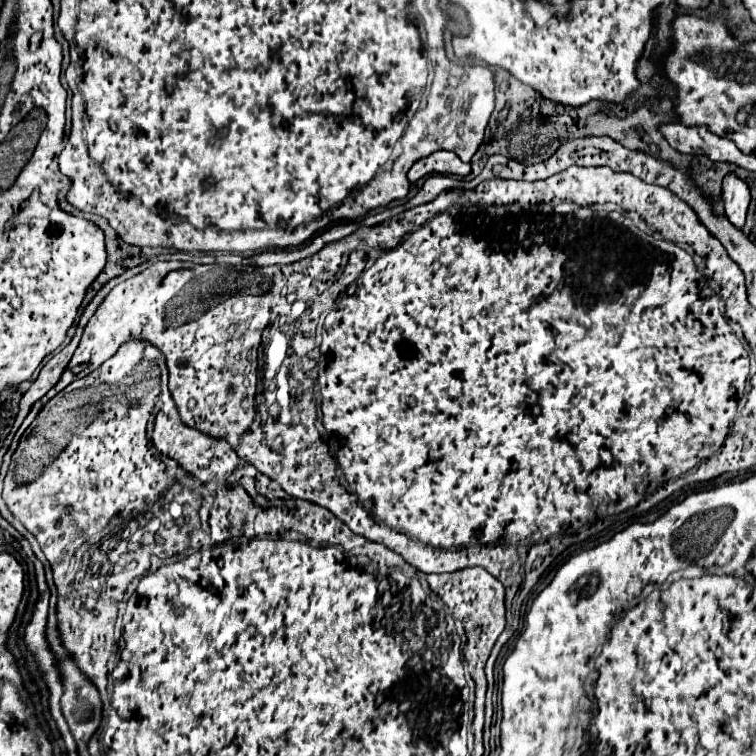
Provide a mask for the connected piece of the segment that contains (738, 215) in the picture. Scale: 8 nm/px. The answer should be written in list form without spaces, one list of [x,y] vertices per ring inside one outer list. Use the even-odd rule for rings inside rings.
[[[727,173],[723,179],[721,197],[725,201],[725,215],[729,217],[729,221],[733,221],[733,225],[737,225],[737,227],[743,227],[745,213],[747,213],[747,207],[751,201],[747,183],[741,177],[737,177],[735,173]]]

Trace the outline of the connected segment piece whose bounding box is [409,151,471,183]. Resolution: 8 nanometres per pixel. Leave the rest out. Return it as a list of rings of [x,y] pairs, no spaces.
[[[437,151],[431,153],[429,157],[419,159],[413,163],[409,169],[409,181],[415,183],[417,179],[431,175],[431,173],[441,173],[441,175],[467,175],[471,171],[469,163],[463,163],[455,153],[449,151]]]

